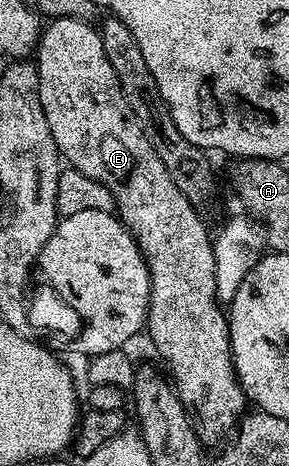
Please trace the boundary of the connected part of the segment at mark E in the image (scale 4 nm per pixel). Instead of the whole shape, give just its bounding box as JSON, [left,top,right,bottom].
[34,17,246,447]

